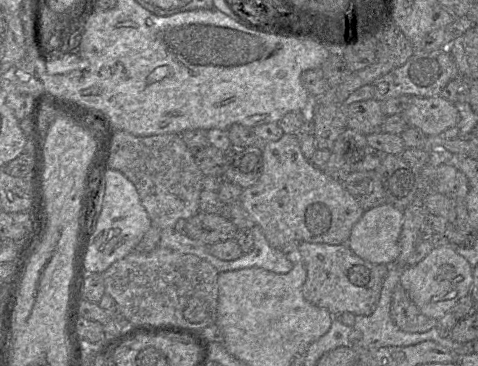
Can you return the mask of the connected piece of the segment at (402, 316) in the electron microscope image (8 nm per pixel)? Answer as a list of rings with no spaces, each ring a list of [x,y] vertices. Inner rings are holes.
[[[400,284],[392,294],[390,315],[393,323],[406,333],[424,333],[437,326],[437,320],[424,316]]]

